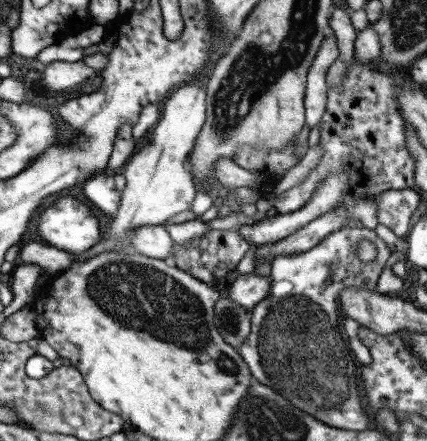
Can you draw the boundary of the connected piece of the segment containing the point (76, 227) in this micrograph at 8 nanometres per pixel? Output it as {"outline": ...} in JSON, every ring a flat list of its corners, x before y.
{"outline":[[61,197,57,203,47,207,39,215,37,231,47,245,61,251,68,251,70,254,80,254,87,249,92,249,99,243,99,239,103,235,99,219,93,214,93,211,74,197]]}

